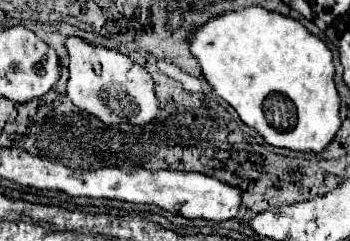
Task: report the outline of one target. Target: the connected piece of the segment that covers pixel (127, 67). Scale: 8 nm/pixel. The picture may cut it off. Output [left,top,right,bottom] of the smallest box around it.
[65,37,161,127]

